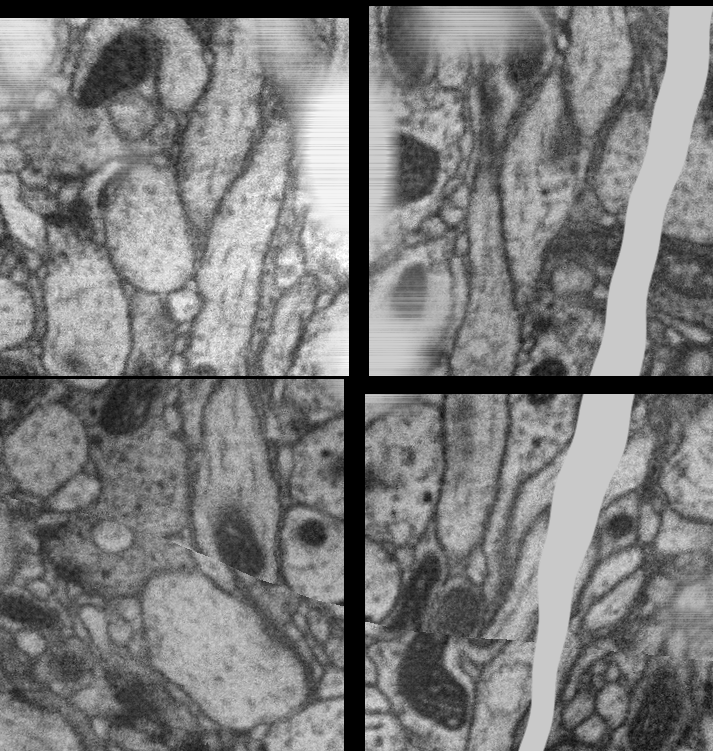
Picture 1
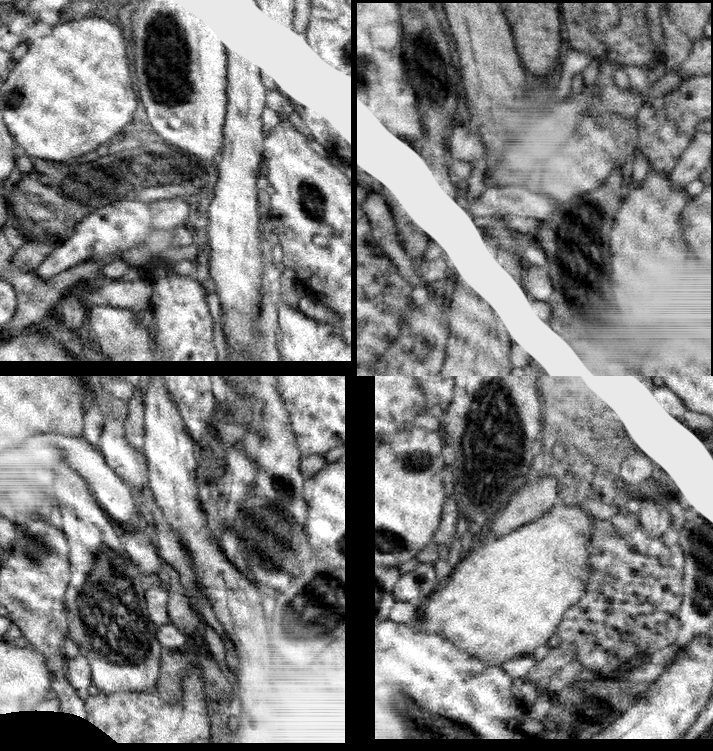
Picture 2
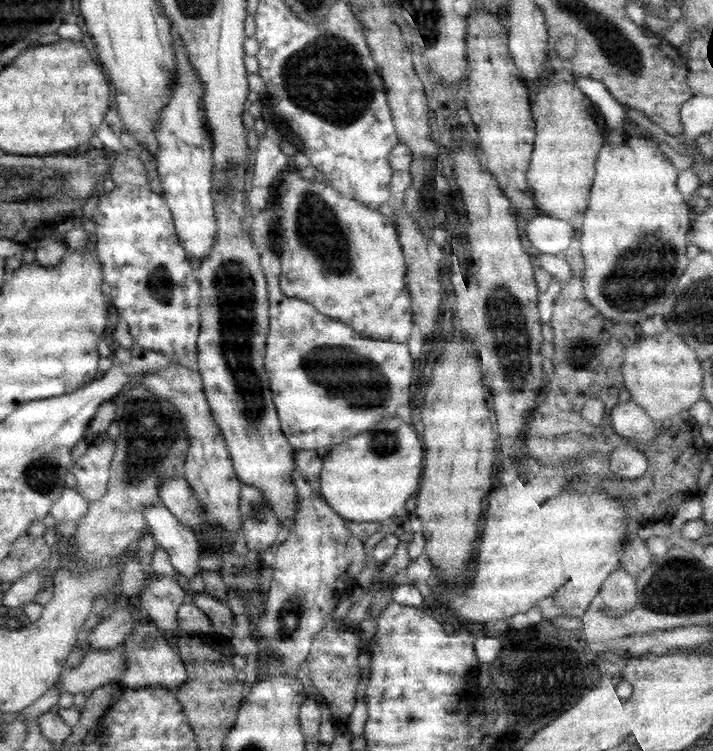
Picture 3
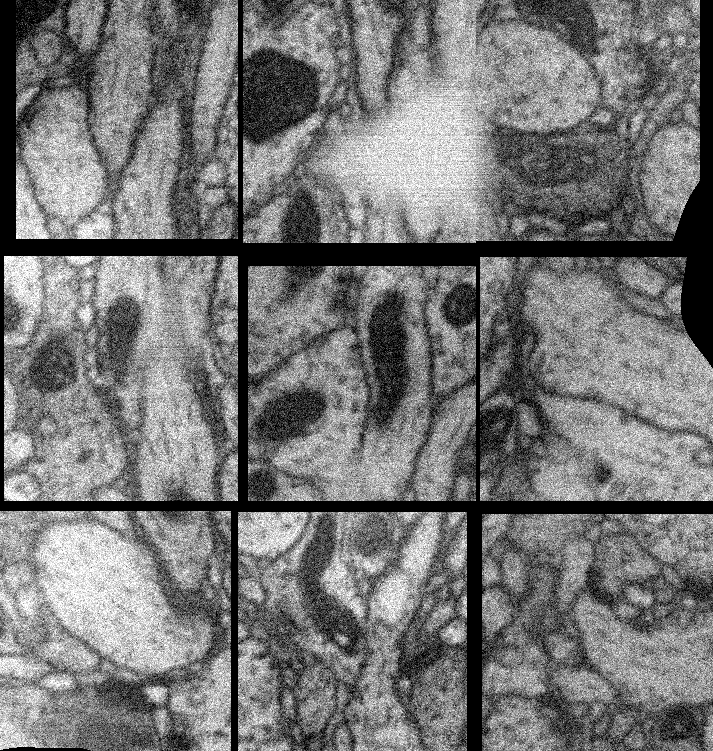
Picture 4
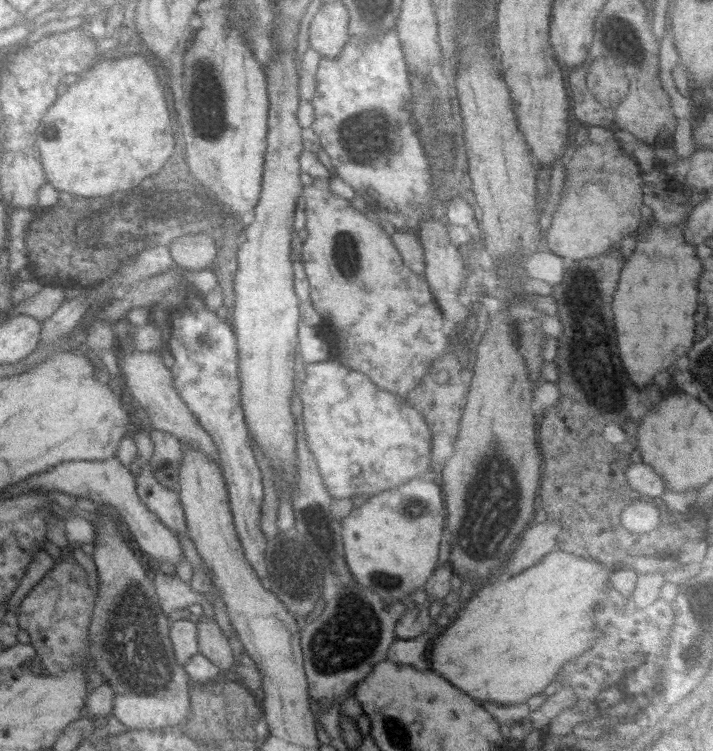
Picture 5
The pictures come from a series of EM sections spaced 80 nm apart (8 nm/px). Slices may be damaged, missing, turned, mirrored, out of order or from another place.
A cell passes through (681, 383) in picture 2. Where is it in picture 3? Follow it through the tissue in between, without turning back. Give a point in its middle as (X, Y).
(662, 376)

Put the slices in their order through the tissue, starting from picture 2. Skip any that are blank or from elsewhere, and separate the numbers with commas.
2, 5, 1, 4, 3

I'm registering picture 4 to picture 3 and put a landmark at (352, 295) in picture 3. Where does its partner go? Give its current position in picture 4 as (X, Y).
(273, 334)

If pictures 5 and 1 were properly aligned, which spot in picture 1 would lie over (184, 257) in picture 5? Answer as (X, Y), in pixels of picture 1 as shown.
(575, 293)

